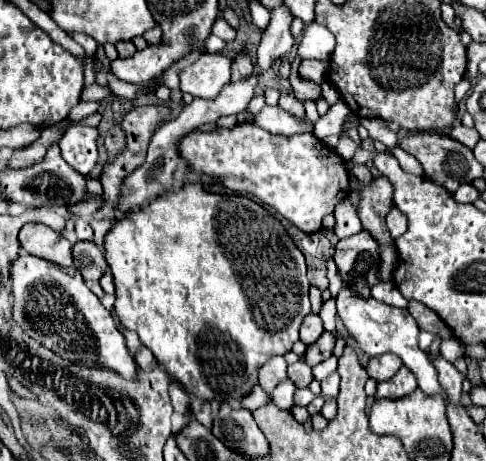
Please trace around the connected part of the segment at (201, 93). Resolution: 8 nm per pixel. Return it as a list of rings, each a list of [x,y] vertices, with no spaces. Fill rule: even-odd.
[[[202,53],[198,61],[180,73],[180,89],[192,97],[212,99],[230,83],[234,59],[226,55]]]

